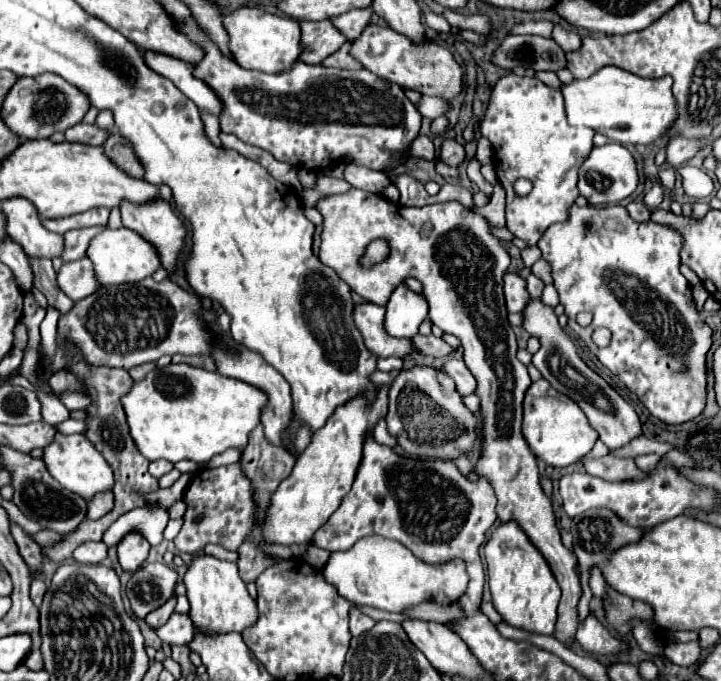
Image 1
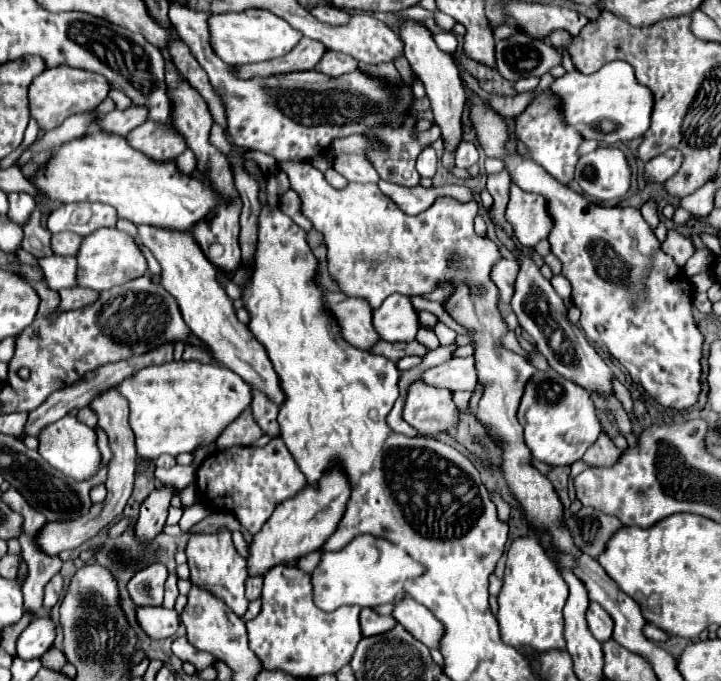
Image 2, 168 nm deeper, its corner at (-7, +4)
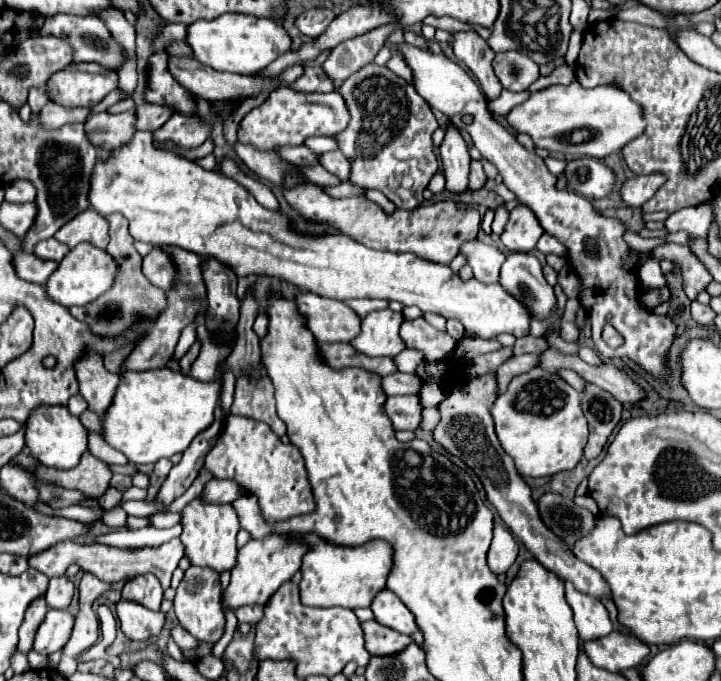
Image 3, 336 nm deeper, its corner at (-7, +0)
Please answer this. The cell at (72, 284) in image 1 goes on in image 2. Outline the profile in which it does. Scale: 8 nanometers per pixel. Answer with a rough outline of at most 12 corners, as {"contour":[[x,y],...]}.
{"contour":[[41,258],[47,286],[77,288],[77,258]]}

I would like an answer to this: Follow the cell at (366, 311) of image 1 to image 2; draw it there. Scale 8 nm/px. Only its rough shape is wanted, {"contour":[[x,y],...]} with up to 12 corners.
{"contour":[[327,294],[343,338],[371,350],[381,338],[365,298]]}

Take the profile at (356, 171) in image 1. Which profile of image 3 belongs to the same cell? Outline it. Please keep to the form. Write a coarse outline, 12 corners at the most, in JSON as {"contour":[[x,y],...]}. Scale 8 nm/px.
{"contour":[[339,150],[323,152],[315,158],[325,170],[349,180],[349,166]]}

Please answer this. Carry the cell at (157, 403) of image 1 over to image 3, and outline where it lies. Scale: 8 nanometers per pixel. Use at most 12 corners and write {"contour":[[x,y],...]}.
{"contour":[[121,376],[103,440],[137,466],[211,426],[219,382]]}

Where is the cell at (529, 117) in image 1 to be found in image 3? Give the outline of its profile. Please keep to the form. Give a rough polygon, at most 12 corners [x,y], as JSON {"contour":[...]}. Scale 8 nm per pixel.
{"contour":[[517,206],[501,234],[511,252],[531,252],[543,228],[527,206]]}

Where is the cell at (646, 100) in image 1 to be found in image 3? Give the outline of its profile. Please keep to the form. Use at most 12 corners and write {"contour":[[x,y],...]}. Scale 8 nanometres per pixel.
{"contour":[[549,86],[507,114],[567,158],[637,138],[641,110],[617,86]]}

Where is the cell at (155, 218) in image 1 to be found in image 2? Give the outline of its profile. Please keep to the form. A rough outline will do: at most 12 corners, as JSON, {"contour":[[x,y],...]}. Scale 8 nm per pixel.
{"contour":[[137,226],[161,286],[213,360],[277,406],[265,346],[193,234]]}

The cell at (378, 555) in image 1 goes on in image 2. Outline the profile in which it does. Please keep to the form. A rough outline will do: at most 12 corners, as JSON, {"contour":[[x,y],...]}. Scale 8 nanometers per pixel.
{"contour":[[359,534],[313,570],[325,612],[393,602],[425,574],[389,540]]}

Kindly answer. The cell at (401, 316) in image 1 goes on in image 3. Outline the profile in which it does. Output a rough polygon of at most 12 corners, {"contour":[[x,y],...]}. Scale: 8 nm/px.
{"contour":[[389,308],[361,320],[349,344],[371,358],[405,348],[401,314]]}

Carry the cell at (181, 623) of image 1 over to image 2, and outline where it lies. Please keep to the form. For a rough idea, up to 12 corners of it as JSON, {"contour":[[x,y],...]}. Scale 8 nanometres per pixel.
{"contour":[[137,608],[141,628],[151,638],[169,638],[181,614],[167,608]]}

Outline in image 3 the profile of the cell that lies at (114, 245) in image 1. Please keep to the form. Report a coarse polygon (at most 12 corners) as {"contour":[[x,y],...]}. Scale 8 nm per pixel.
{"contour":[[69,250],[45,282],[65,308],[85,306],[113,286],[105,250]]}

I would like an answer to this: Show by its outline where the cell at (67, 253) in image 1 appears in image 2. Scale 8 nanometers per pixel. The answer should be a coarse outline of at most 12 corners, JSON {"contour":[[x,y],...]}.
{"contour":[[73,232],[51,236],[53,252],[75,256],[83,236]]}

